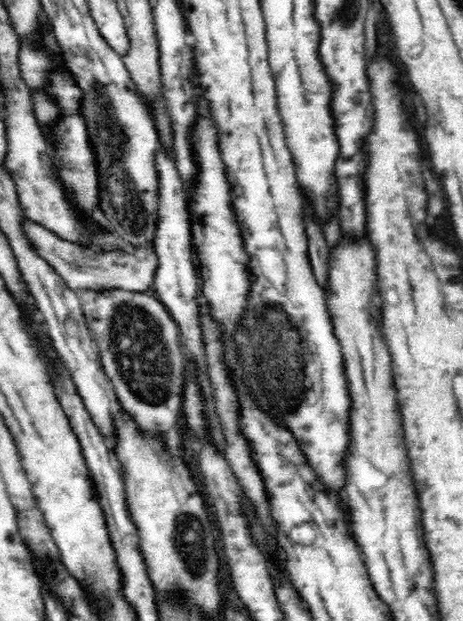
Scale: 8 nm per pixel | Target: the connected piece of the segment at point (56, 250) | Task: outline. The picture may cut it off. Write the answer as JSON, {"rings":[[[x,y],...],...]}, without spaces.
{"rings":[[[25,217],[23,230],[36,248],[37,253],[63,278],[63,281],[74,292],[77,289],[105,289],[117,286],[120,290],[140,292],[149,289],[154,283],[154,274],[158,266],[158,257],[154,244],[147,243],[143,247],[135,247],[133,253],[123,250],[115,252],[95,252],[91,247],[61,239],[56,233],[45,229],[42,225]]]}

